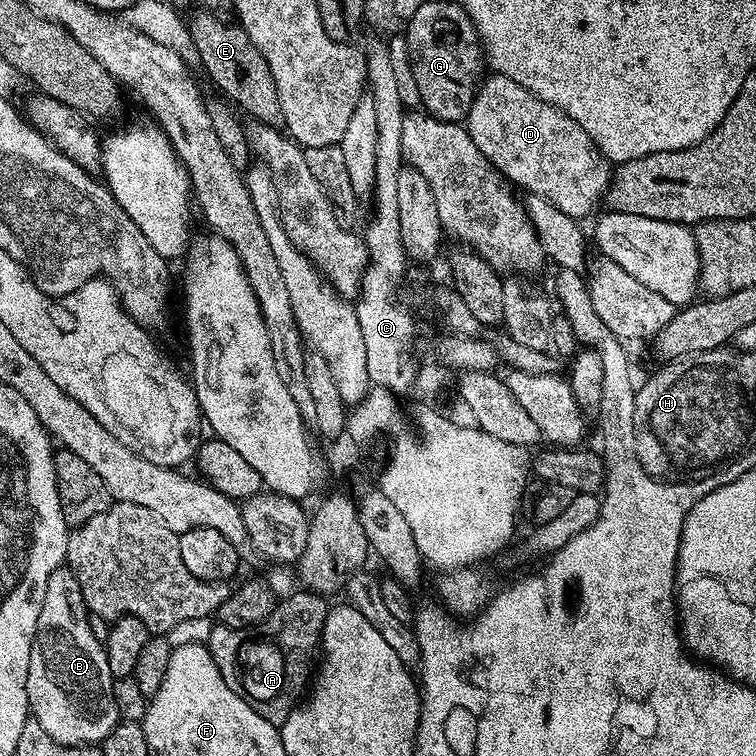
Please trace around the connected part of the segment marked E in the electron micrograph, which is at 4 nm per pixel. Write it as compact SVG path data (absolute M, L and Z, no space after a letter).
M196 10L191 13L192 20L187 21L198 64L204 67L210 79L216 80L217 86L225 92L223 95L241 113L249 112L253 121L280 128L284 123L282 102L278 102L278 86L274 86L274 74L270 74L270 66L266 66L266 58L258 54L254 42L250 42L239 23L223 20L220 15L216 10Z

